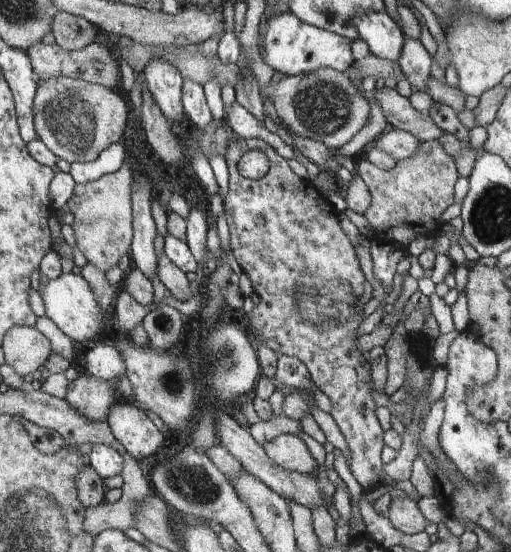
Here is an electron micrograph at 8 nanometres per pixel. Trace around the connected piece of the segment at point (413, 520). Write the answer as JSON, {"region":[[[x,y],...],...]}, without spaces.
{"region":[[[404,493],[398,494],[391,500],[388,518],[396,531],[410,534],[410,536],[424,531],[424,527],[428,523],[418,509],[417,503]]]}

